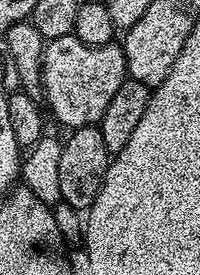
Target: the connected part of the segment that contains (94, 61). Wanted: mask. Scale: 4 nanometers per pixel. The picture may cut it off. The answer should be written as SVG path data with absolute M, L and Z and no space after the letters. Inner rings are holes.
M74 35L46 43L41 67L43 98L49 102L51 116L53 111L54 118L65 130L100 125L107 105L126 78L125 50L120 43L88 44Z

